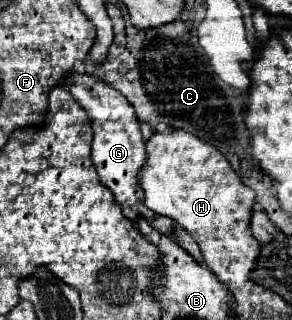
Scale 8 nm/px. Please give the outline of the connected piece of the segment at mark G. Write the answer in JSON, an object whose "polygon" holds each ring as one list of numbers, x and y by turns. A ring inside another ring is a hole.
{"polygon":[[72,72,70,76,64,78,62,88,68,88,74,100,78,100,78,104,90,116,92,132,94,132,90,158,98,170,100,182,112,190,114,200,122,206,126,218,136,220,138,216,142,216,148,220,152,228,162,230,162,234,170,234,170,228,174,228,174,222,144,206,144,192,138,184,138,168,142,168,142,164,146,162,146,152,144,152,144,138,140,134,138,118,134,116,134,108,126,104,126,98,120,96,120,92,116,92,110,84,102,82,100,78,92,74]]}

